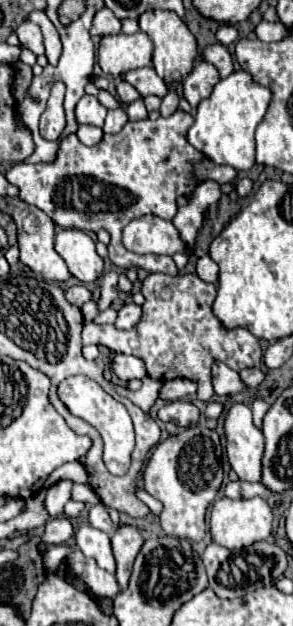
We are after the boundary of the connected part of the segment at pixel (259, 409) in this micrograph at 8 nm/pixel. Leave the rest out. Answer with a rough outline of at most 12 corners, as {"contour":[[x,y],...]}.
{"contour":[[256,398],[252,402],[254,424],[262,426],[262,418],[268,410],[264,400]]}

